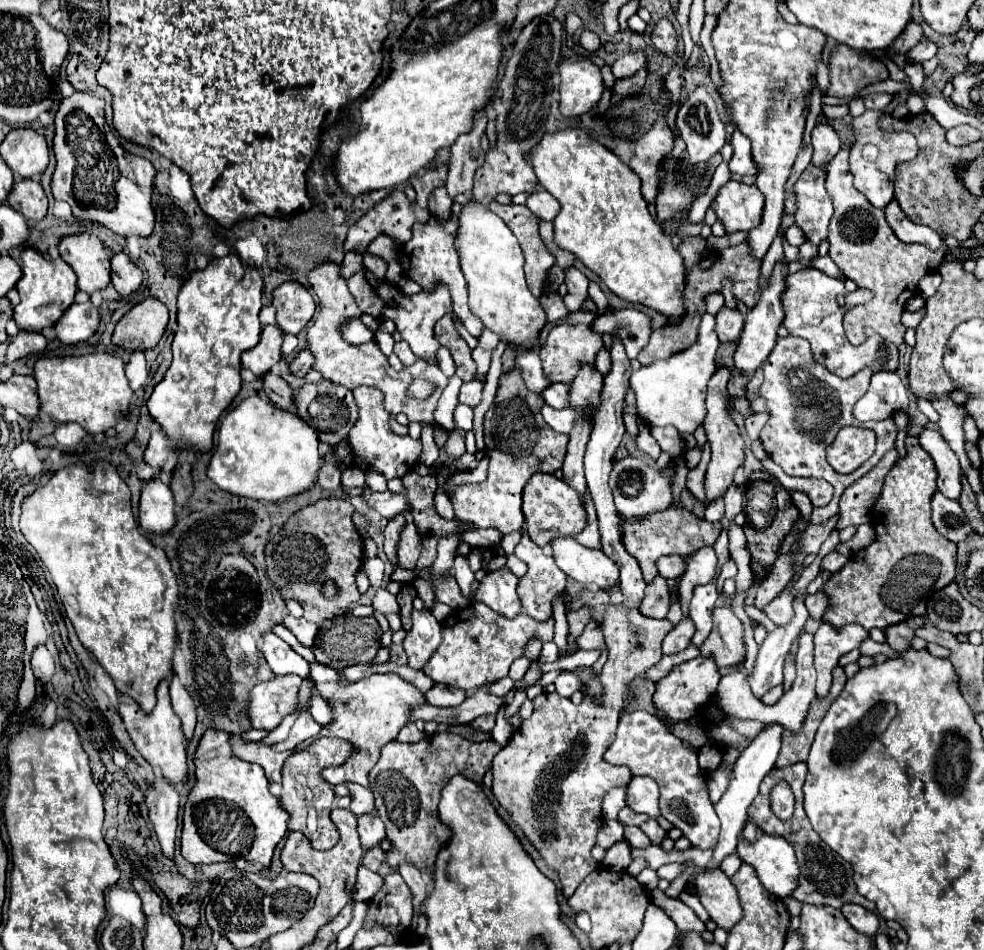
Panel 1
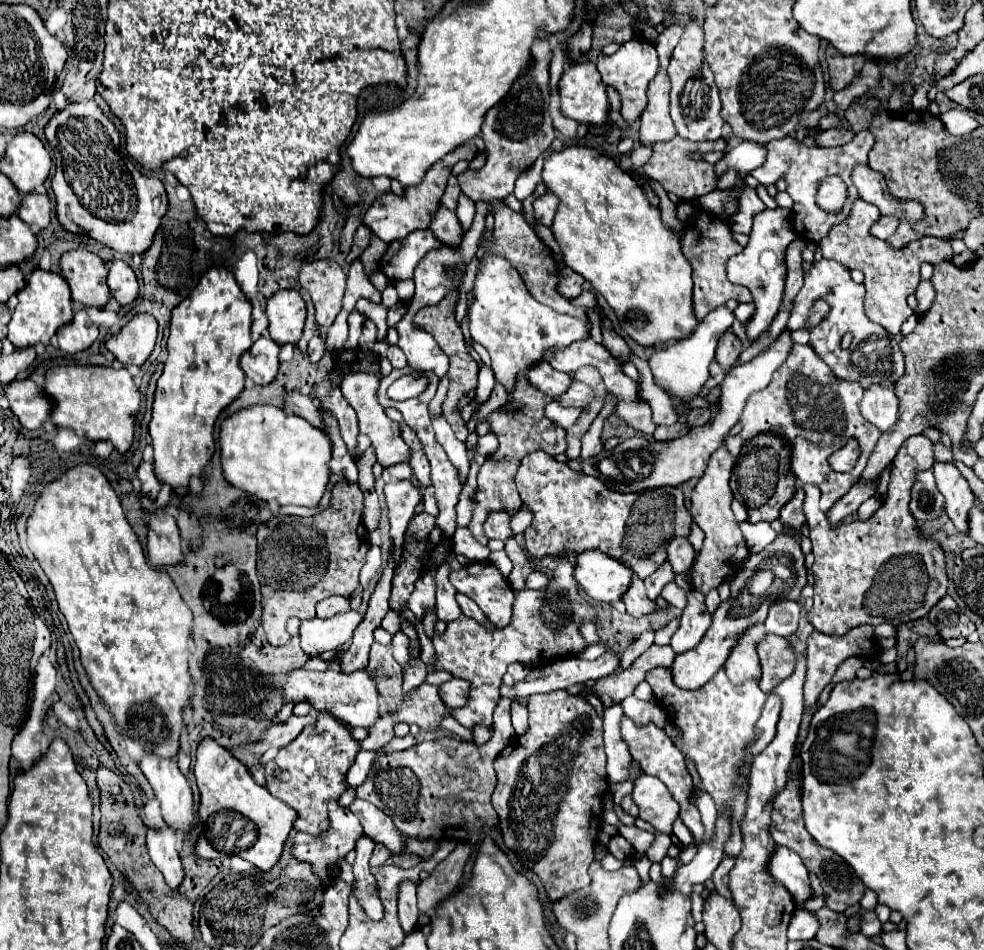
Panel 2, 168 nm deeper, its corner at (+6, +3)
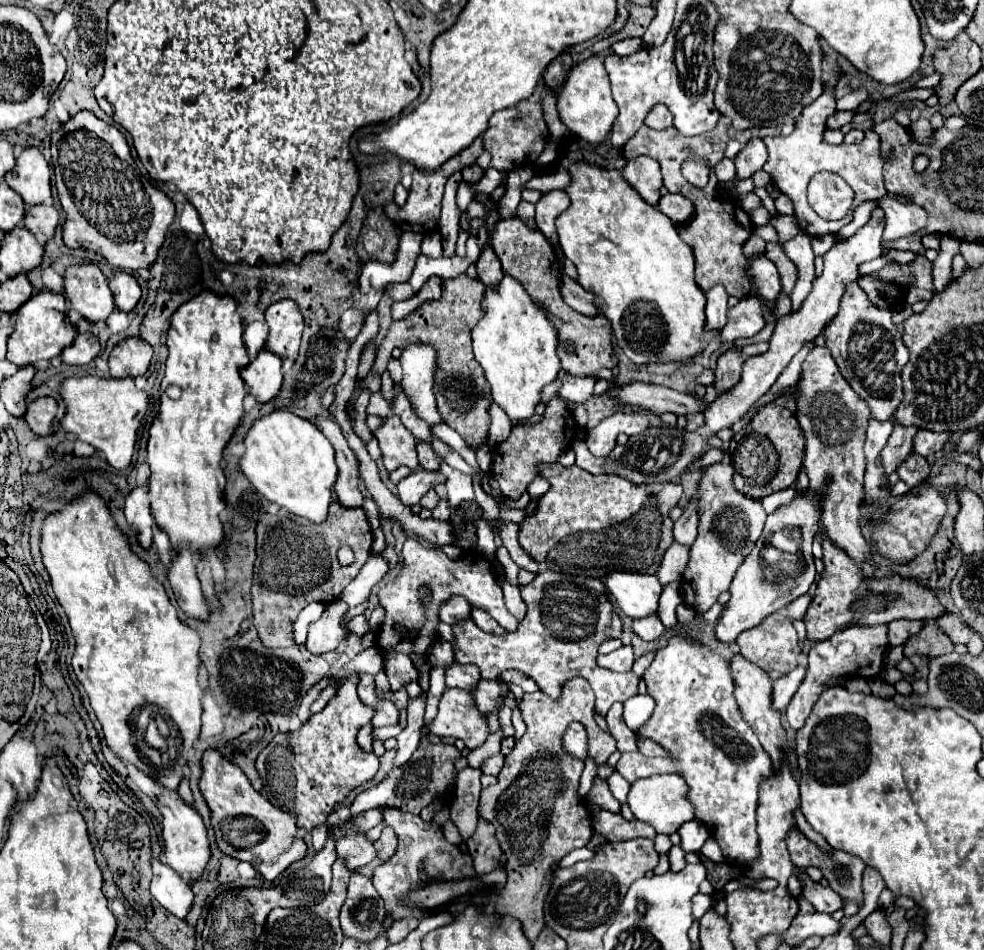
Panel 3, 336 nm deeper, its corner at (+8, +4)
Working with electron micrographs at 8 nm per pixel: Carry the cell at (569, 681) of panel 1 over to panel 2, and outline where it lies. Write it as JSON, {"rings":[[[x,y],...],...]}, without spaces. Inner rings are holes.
{"rings":[[[620,704],[604,710],[604,744],[606,744],[606,756],[608,756],[610,782],[628,780],[628,764],[632,762],[628,746],[624,744],[624,738],[620,736],[622,718],[624,718],[624,712]]]}

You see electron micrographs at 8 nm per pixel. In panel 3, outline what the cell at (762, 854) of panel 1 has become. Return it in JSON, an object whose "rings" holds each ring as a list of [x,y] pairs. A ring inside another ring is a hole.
{"rings":[[[794,867],[794,877],[802,883],[802,891],[800,891],[800,899],[806,899],[808,903],[814,905],[816,911],[822,913],[834,913],[836,909],[842,909],[842,899],[840,895],[836,895],[830,887],[824,887],[816,881],[812,881],[806,871]]]}

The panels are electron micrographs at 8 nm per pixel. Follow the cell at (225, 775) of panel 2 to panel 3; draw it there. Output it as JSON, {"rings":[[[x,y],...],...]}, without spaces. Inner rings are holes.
{"rings":[[[204,751],[198,787],[208,803],[216,843],[224,855],[248,861],[268,881],[274,881],[288,865],[306,855],[306,843],[298,835],[294,813],[286,813],[264,799],[250,785],[244,771],[238,765],[230,763],[220,751]]]}

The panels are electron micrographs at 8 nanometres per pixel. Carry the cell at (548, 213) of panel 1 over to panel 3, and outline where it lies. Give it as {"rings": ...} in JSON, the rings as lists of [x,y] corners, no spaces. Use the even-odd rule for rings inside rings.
{"rings":[[[548,191],[540,197],[540,201],[536,203],[536,225],[538,229],[546,235],[546,239],[550,239],[550,243],[558,243],[558,235],[556,235],[556,227],[554,227],[554,219],[570,205],[570,199],[564,191]]]}

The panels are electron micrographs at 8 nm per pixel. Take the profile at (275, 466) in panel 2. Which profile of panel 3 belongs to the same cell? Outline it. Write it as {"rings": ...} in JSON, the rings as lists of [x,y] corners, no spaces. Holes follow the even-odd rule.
{"rings":[[[272,411],[252,423],[244,437],[244,447],[240,471],[262,497],[314,523],[326,519],[338,469],[330,441],[314,423],[290,411]]]}

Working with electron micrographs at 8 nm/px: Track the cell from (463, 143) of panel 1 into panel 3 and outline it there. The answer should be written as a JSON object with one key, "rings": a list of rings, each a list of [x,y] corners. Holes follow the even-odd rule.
{"rings":[[[452,173],[448,183],[446,183],[446,191],[444,191],[444,199],[442,199],[442,215],[440,215],[440,233],[442,233],[442,243],[444,243],[444,257],[452,257],[454,255],[454,247],[456,247],[456,239],[458,239],[458,231],[460,231],[460,211],[456,207],[456,189],[462,181],[462,173]]]}

